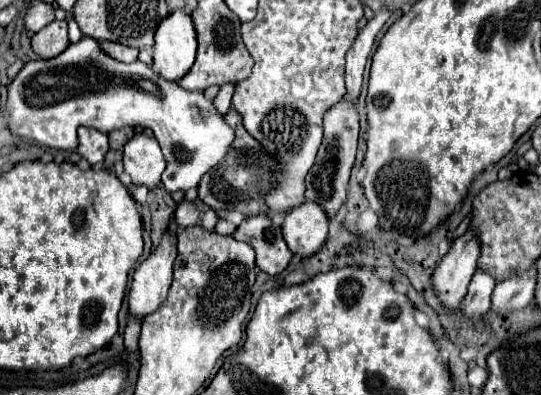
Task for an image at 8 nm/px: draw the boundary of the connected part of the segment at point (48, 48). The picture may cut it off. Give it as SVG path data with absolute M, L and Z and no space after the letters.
M53 21L31 37L31 47L37 57L55 57L69 47L67 21Z

